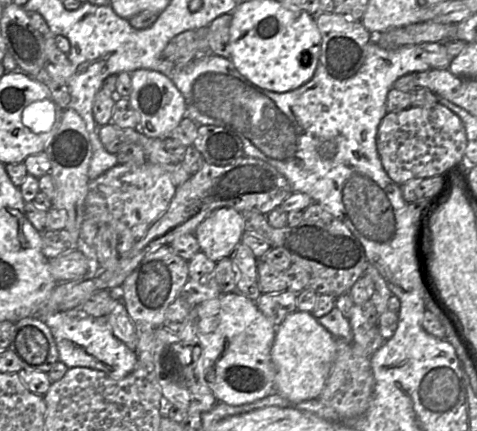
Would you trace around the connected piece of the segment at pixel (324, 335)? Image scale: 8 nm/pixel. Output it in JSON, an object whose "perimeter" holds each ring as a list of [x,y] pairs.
{"perimeter":[[[296,310],[277,326],[271,357],[275,368],[275,392],[298,403],[318,398],[336,358],[336,339],[310,312]]]}

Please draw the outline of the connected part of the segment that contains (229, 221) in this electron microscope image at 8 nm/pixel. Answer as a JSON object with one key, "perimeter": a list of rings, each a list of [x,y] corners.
{"perimeter":[[[223,207],[213,211],[197,227],[194,236],[210,260],[218,262],[231,255],[241,242],[244,220],[240,212]]]}

